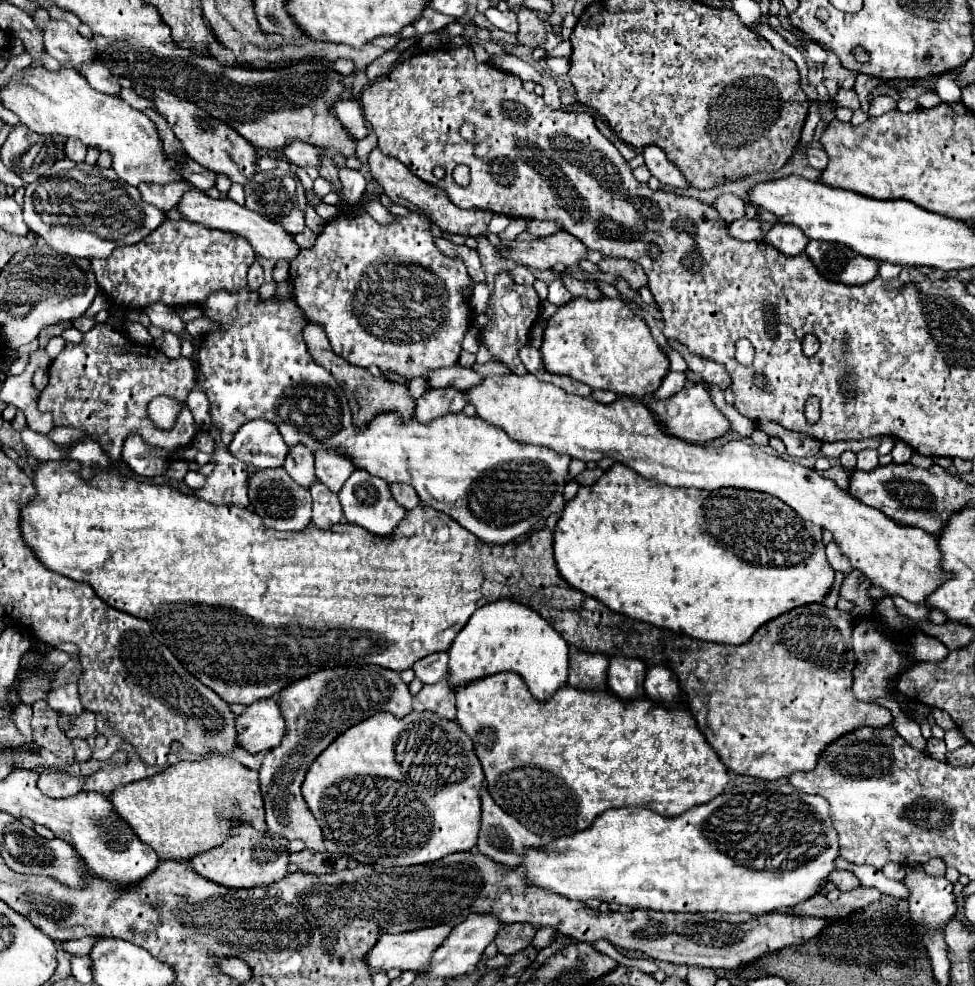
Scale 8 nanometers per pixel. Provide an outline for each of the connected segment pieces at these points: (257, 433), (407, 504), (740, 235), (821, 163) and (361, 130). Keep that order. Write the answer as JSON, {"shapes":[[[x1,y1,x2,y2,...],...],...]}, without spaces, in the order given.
{"shapes":[[[249,421,237,431,229,451,255,469,277,469,283,467,289,447,267,421]],[[393,483,391,485,391,493,393,499,403,507,403,509,413,509,419,505,419,497,415,493,415,489,411,485,403,485,403,483]],[[743,217,743,219,729,223,729,233,731,233,731,237,735,237,739,241,761,241,765,237,761,225,763,223,759,219]],[[807,147,807,149,805,149,805,155,807,155,807,161,809,161,809,165,811,165,813,169,823,171,823,169,827,167,829,157,827,157,827,153,825,153,823,149,819,149,819,147]],[[353,99,337,101,337,103,331,107,331,113,343,123,343,127,345,127,347,131,353,133,355,139,363,139,363,137,369,135,367,125,365,125,365,117,363,117,363,113,361,113,359,101,353,101]]]}

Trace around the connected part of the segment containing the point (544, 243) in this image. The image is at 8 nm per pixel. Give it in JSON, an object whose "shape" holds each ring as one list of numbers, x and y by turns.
{"shape":[[561,231,553,237,539,237,531,241,499,241,493,245,501,259,509,259,515,263,523,263,527,267,537,269,551,269,557,263,563,263,565,267,577,265,581,259,587,257,585,245,577,241,577,237]]}

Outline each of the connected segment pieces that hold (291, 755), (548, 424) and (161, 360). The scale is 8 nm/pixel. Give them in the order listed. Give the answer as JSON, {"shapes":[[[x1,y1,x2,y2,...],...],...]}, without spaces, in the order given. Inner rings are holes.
{"shapes":[[[377,665,321,669,319,673,311,673,281,689,277,705,285,719,285,737,279,747,265,755,259,769,269,831,287,839,301,839,305,841,307,849,313,851,325,849,323,833,301,795,305,773,315,757,319,757,323,749,327,749,351,725,357,725,379,711,405,717,411,711,411,699,413,697,401,677,395,671]],[[531,373,485,377,481,385,467,391,467,397,469,403,477,407,481,419,501,427,509,437,521,443,545,445,585,463,611,457,647,479,657,479,673,487,697,487,709,491,739,487,773,493,791,505,803,519,831,531,843,555,851,559,851,565,889,595,901,595,911,603,925,605,925,599,951,577,941,569,941,549,937,539,923,529,901,527,881,511,867,507,841,491,815,469,777,455,767,455,745,441,731,441,723,447,705,447,673,437,671,433,665,433,657,417,639,399,617,397,613,403,603,405,593,397,565,393,561,387,543,383]],[[99,323,85,333,83,343,67,343,59,357,49,365,49,385,41,391,37,409,51,413,55,425,87,431,113,459,121,459,123,443,131,433,139,433,155,447,187,447,195,437,193,415,185,403,193,387,193,359,169,359,157,347,133,343,125,333],[157,395,169,395,181,403,175,425,167,431,155,427,147,415,147,405]]]}

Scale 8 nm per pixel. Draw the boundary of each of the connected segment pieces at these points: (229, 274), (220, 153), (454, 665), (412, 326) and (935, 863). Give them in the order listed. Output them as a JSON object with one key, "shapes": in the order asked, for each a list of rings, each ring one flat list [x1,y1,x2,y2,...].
{"shapes":[[[167,219,159,229,155,229,145,241,137,245,127,245,115,249,107,259,93,259,93,271,103,293,107,293,115,303,127,305,129,309,145,309,151,303,165,303,169,307,179,307,187,303,201,303,205,297,217,289,237,291,247,285,247,269,255,261,253,247,239,235,229,235,227,231,207,229,205,225,189,221,171,221]],[[153,89,151,101,155,105,155,111,167,119,175,137,183,143,185,153,191,155,193,161,197,161,199,165,203,165,213,173,223,173,231,177,231,181,239,185,245,185,255,175,255,159,257,159,255,147,249,141,245,141,239,133,235,133,229,125,217,121,215,117,209,117,205,109,193,105,191,101,185,101,163,89]],[[499,599,497,603,487,603,477,609,447,649,449,673,455,685,467,685,483,679,485,675,513,671,523,677,529,691,537,699,551,697,567,683,567,653,569,647,565,639,549,623,545,623,537,611,513,599]],[[413,211,409,217,395,217,391,223,381,225,369,213,341,213,335,219,331,219,329,223,325,223,323,231,317,235,315,245,311,249,301,249,299,251,299,255,291,261,289,275,291,275,291,281,293,281,293,291,295,291,297,305,305,311,309,321,323,327,323,331,329,337,329,343,331,343,333,351,337,355,345,357,349,363,359,365,359,367,377,365,381,371,393,371,393,373,399,373,405,379,419,377,419,375,429,373,433,369,443,369,443,367,449,367,449,365,457,365,459,355,461,355,461,343,463,343,463,337,465,337,465,333,469,329,469,321,471,321,469,301,471,301,471,295,473,295,475,281,469,277,467,267,459,257,447,257,437,249,437,245,433,241,433,233,431,233,431,221,429,221,427,215]],[[935,857,935,859,931,859,931,861,927,861,927,863,923,865,923,871,925,871,927,875,933,875,933,877,945,875,945,863,943,863,939,857]]]}

